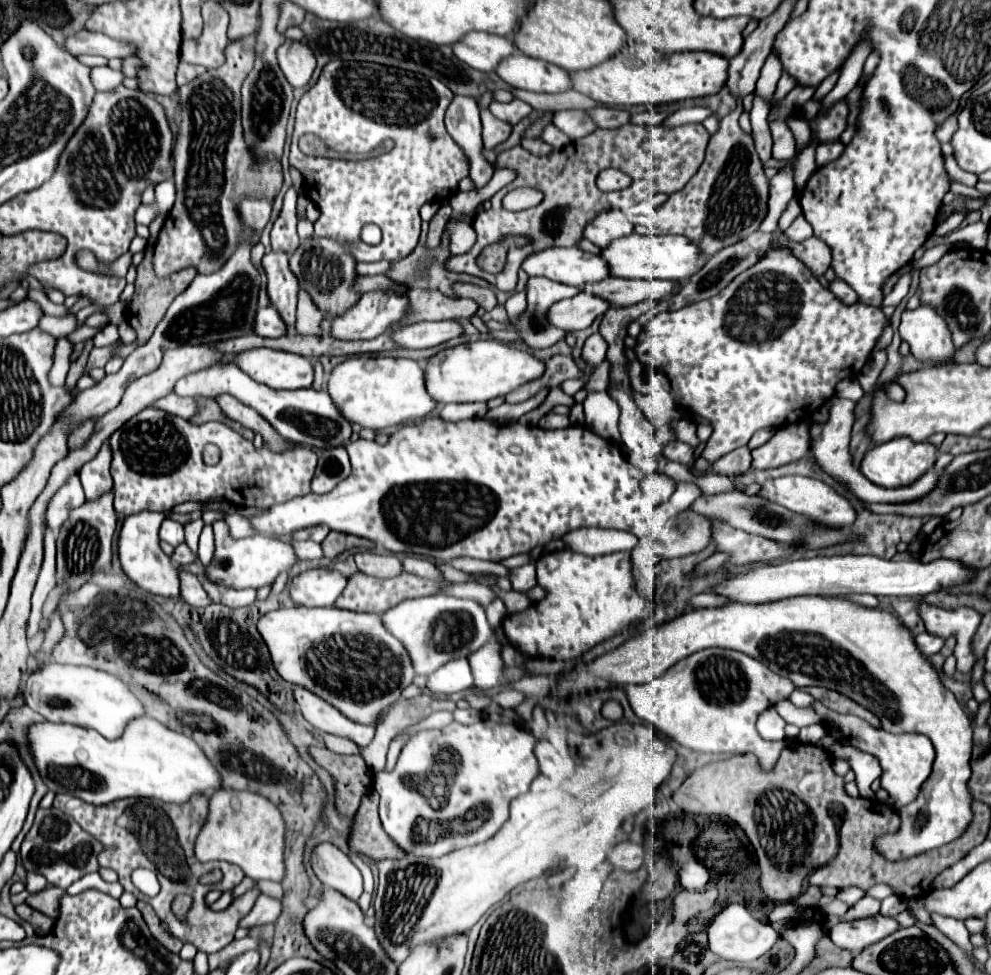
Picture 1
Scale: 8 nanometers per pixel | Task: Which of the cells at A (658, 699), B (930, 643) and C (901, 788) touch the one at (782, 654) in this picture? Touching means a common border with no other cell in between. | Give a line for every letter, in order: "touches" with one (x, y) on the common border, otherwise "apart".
A: touches (721, 648)
B: touches (918, 648)
C: touches (932, 762)

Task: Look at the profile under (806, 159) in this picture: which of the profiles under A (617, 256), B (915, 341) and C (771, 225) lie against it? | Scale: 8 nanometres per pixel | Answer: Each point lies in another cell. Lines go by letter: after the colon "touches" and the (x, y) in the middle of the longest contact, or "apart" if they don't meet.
A: apart
B: apart
C: touches (792, 175)

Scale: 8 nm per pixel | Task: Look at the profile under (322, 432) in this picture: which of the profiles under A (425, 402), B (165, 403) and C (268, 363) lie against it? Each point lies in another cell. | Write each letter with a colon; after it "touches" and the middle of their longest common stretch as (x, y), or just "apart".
A: touches (337, 406)
B: touches (182, 396)
C: touches (267, 384)

